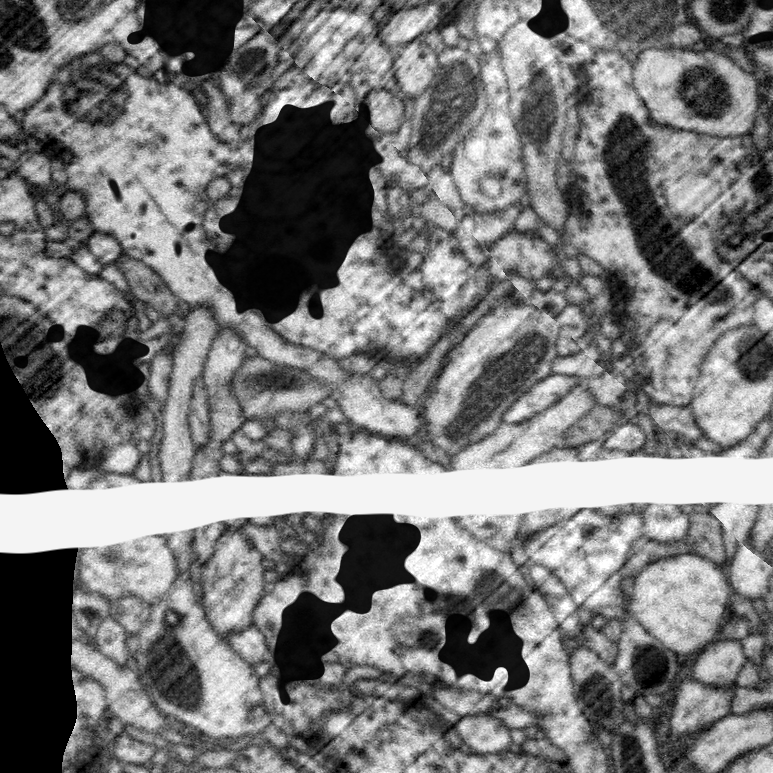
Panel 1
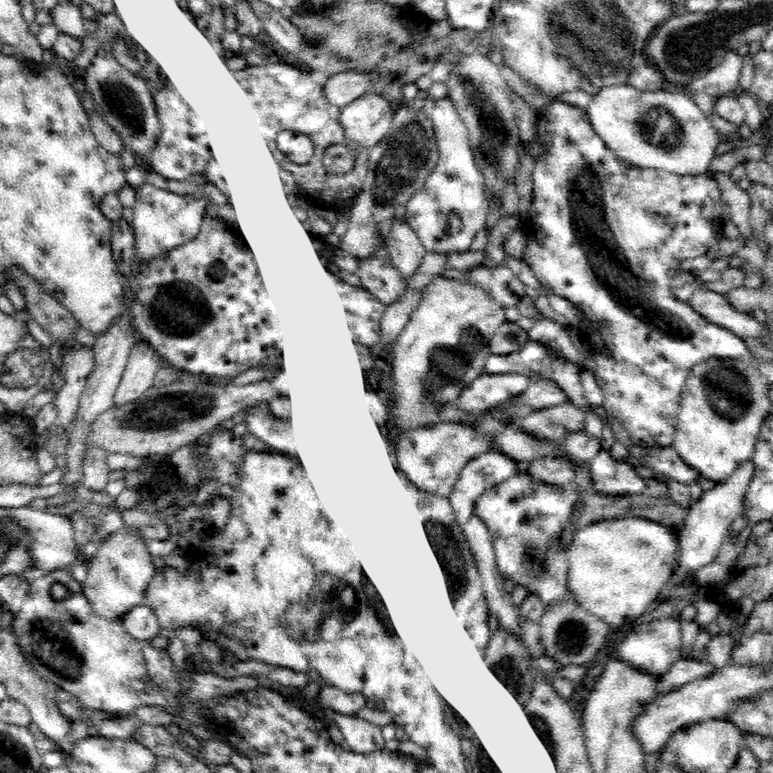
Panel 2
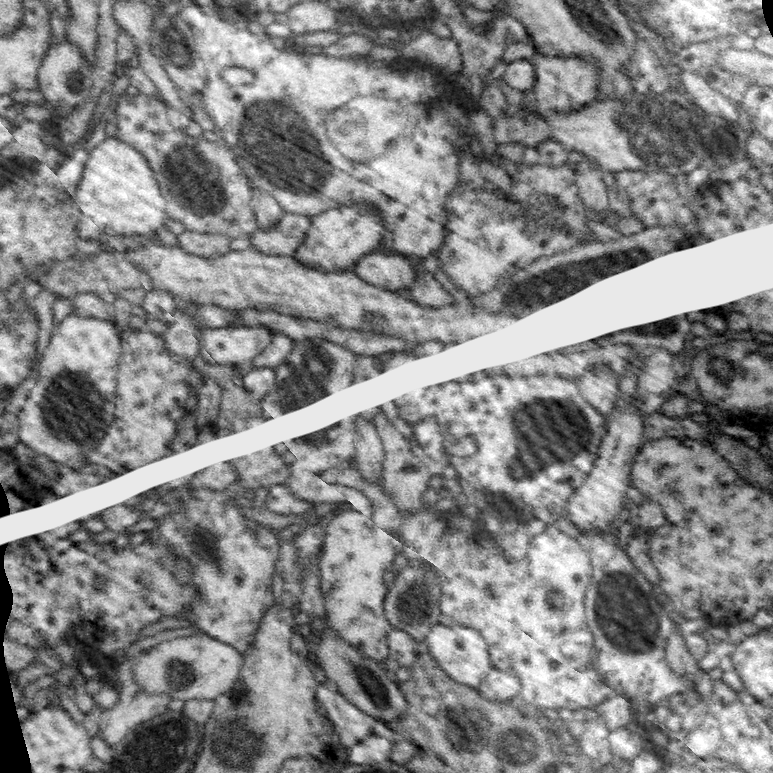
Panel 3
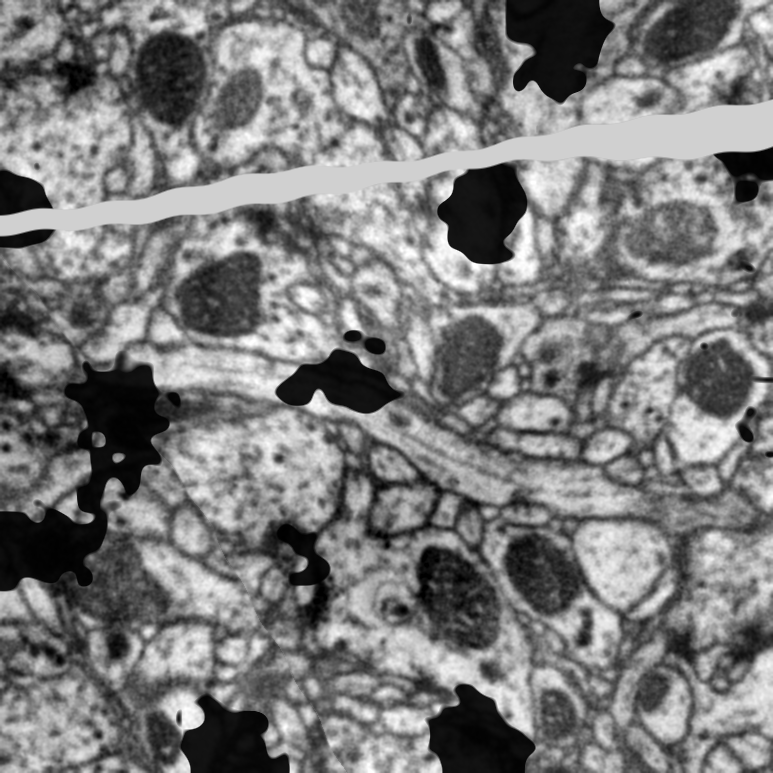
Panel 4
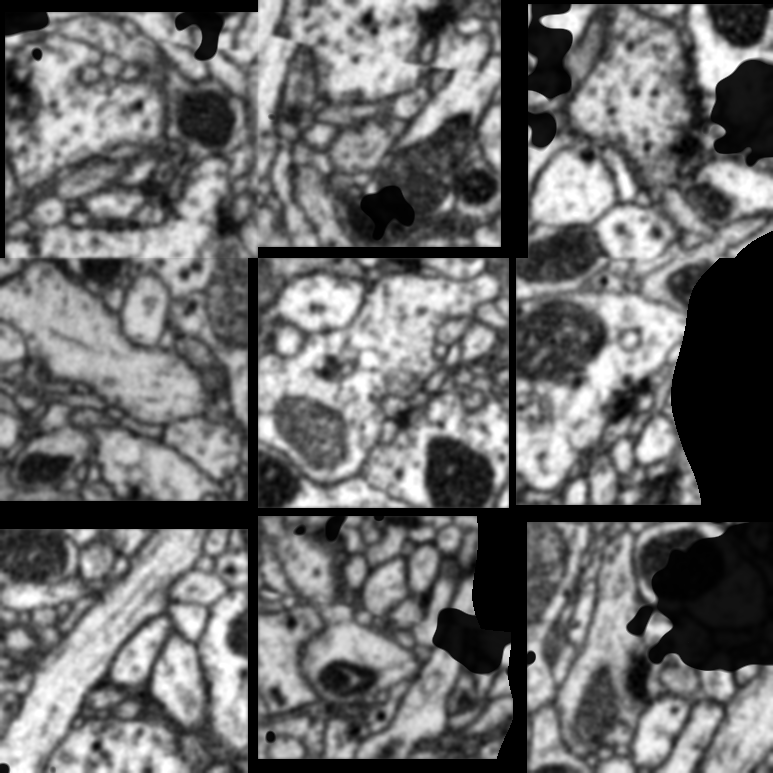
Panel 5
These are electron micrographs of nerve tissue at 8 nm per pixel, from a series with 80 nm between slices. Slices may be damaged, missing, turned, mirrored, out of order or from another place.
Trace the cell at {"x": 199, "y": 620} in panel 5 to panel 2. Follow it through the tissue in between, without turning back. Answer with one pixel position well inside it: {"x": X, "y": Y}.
{"x": 482, "y": 474}

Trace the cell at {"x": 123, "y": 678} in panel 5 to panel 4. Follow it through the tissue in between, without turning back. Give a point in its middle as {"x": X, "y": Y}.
{"x": 384, "y": 463}

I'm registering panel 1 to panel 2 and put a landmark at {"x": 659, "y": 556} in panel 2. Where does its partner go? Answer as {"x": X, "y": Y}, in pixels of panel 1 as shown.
{"x": 712, "y": 589}

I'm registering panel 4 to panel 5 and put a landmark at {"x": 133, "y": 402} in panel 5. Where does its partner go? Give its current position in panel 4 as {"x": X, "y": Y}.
{"x": 517, "y": 130}

